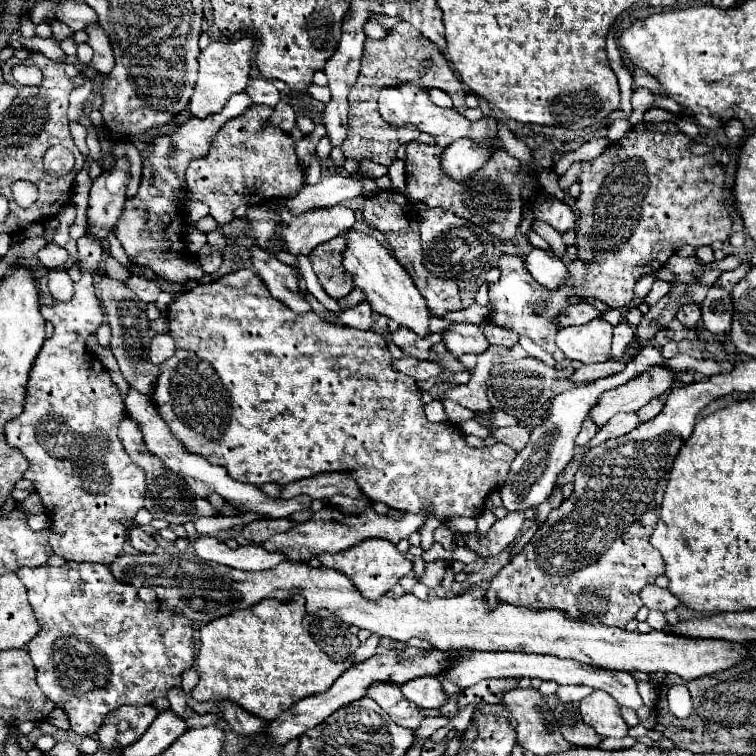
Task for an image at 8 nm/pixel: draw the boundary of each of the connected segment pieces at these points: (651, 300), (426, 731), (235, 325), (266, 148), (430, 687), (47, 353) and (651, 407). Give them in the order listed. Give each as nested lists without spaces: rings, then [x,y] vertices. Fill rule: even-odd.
[[[657,278],[657,280],[653,282],[651,292],[645,296],[645,300],[643,300],[643,302],[645,302],[645,304],[649,304],[649,306],[653,306],[657,300],[661,300],[661,298],[669,292],[669,288],[671,288],[671,286],[669,286],[669,282],[663,282],[663,280],[659,280],[659,278]]]
[[[444,716],[426,717],[422,720],[420,727],[416,730],[416,737],[423,744],[435,731],[446,726],[449,719]]]
[[[237,270],[235,274],[229,274],[221,280],[199,284],[199,288],[195,288],[195,290],[177,292],[173,304],[169,304],[165,316],[167,316],[167,322],[169,322],[169,334],[177,340],[177,350],[169,360],[165,360],[159,366],[159,376],[157,376],[151,398],[157,406],[159,416],[165,420],[171,434],[185,446],[185,450],[191,452],[191,454],[205,456],[211,464],[225,466],[229,470],[229,476],[233,476],[233,480],[245,482],[245,484],[263,486],[267,482],[275,482],[275,484],[285,486],[289,482],[309,478],[309,476],[315,476],[319,472],[351,470],[351,472],[359,474],[357,484],[369,500],[385,502],[393,510],[421,514],[423,512],[423,502],[431,502],[431,506],[427,508],[427,516],[437,516],[443,522],[459,518],[459,516],[477,518],[485,508],[487,496],[491,492],[499,490],[505,484],[507,474],[511,470],[511,462],[517,456],[517,452],[503,442],[497,442],[493,446],[483,446],[483,448],[469,448],[465,444],[465,438],[463,438],[461,428],[457,424],[451,424],[451,422],[433,424],[433,422],[429,422],[425,412],[423,412],[421,390],[419,390],[417,382],[413,378],[405,376],[403,372],[399,372],[391,364],[393,362],[391,352],[389,352],[385,340],[379,334],[375,334],[371,330],[359,330],[359,328],[351,328],[351,326],[325,322],[315,312],[305,312],[305,314],[293,312],[281,300],[275,300],[267,294],[269,292],[267,292],[263,280],[257,274],[253,274],[251,270]],[[217,380],[221,382],[221,386],[227,392],[227,402],[217,402]]]
[[[257,104],[241,116],[231,118],[215,136],[211,150],[203,160],[193,160],[187,168],[187,186],[195,200],[211,208],[219,226],[233,220],[233,210],[241,204],[265,204],[269,198],[293,198],[305,184],[305,170],[295,154],[291,134],[269,124]]]
[[[421,676],[415,680],[409,680],[401,684],[403,696],[417,704],[419,708],[441,708],[441,704],[447,700],[441,682],[435,676]]]
[[[85,232],[77,240],[77,250],[81,278],[79,282],[75,282],[73,298],[69,302],[41,304],[39,308],[41,316],[53,324],[55,332],[51,338],[45,340],[37,356],[37,364],[33,364],[33,372],[29,374],[29,402],[25,404],[25,412],[17,420],[5,424],[5,438],[29,460],[25,478],[33,480],[35,490],[47,508],[51,520],[49,544],[53,552],[63,556],[65,560],[111,564],[121,554],[127,538],[125,520],[133,518],[137,510],[143,508],[145,472],[129,460],[123,444],[117,438],[117,420],[121,420],[125,410],[119,390],[99,358],[87,354],[85,344],[87,338],[95,334],[103,322],[101,304],[93,286],[93,280],[101,266],[101,242],[93,236],[93,232]]]
[[[651,400],[649,404],[645,404],[639,412],[637,412],[637,418],[641,420],[641,422],[647,422],[649,418],[653,418],[653,416],[657,416],[659,412],[661,412],[661,408],[665,406],[665,402],[663,400]]]

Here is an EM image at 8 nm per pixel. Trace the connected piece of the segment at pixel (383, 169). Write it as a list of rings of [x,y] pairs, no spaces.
[[[361,160],[357,164],[357,174],[363,176],[363,178],[369,178],[369,180],[377,180],[388,174],[388,167],[383,164],[377,164],[373,160]]]

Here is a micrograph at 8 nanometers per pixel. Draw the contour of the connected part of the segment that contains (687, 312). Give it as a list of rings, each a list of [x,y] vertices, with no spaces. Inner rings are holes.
[[[683,304],[677,312],[677,318],[687,328],[695,328],[701,320],[701,306],[699,304]]]

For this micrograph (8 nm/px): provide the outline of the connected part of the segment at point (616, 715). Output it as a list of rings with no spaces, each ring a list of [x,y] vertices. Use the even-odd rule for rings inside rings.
[[[595,690],[591,696],[581,700],[579,710],[581,710],[583,722],[593,726],[599,736],[603,738],[627,736],[629,726],[621,716],[621,706],[607,692]]]

